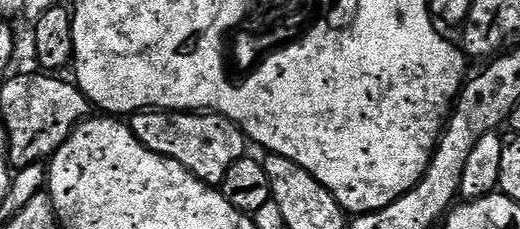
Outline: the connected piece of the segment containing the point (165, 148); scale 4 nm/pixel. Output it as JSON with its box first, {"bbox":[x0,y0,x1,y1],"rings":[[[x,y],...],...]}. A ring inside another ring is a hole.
{"bbox":[128,110,247,186],"rings":[[[143,110],[133,113],[128,123],[132,134],[148,150],[180,162],[196,178],[211,186],[220,186],[224,174],[228,174],[232,162],[247,155],[246,133],[226,116],[216,112],[167,112],[165,110]]]}

